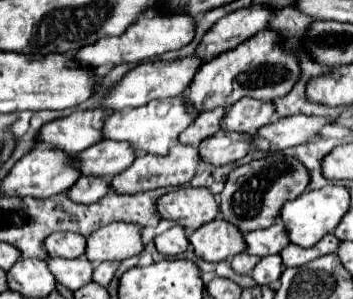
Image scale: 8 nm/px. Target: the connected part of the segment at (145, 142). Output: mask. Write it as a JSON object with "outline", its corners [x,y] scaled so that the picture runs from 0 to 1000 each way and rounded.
{"outline":[[[490,324],[490,331],[462,331],[445,344],[416,344],[411,358],[388,365],[354,365],[337,378],[309,385],[292,398],[292,465],[314,472],[354,472],[365,478],[388,518],[399,512],[439,512],[439,518],[467,518],[479,492],[501,472],[507,445],[524,438],[524,425],[558,391],[558,378],[530,378],[518,358],[518,324]]]}

